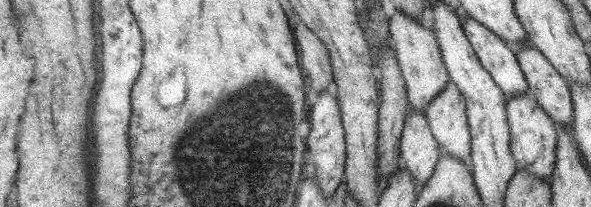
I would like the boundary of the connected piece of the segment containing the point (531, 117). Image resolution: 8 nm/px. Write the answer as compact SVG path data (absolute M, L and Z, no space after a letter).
M532 95L515 96L507 101L508 123L512 135L512 157L517 169L524 169L540 179L550 181L553 177L556 164L556 151L558 143L558 125L542 110Z

